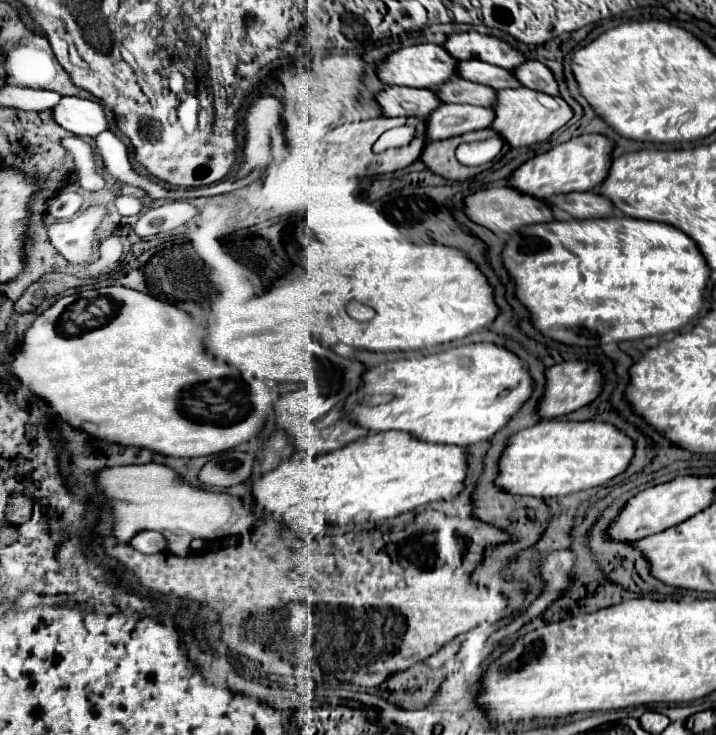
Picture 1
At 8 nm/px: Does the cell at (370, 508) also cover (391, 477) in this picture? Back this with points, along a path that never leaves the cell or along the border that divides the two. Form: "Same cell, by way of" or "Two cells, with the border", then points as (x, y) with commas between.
Same cell, by way of (369, 482)

